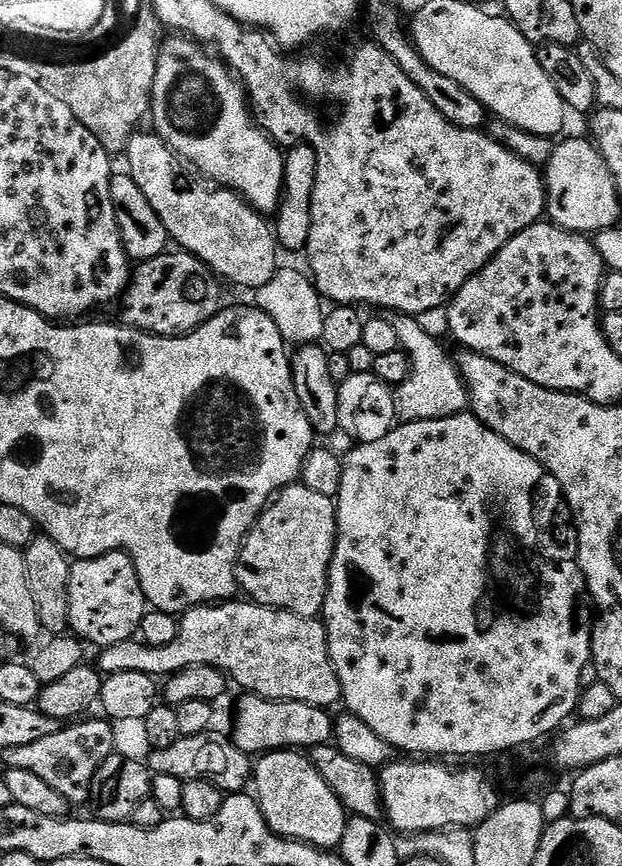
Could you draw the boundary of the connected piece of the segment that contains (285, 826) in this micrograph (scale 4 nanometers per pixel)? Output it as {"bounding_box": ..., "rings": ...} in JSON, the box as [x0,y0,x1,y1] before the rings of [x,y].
{"bounding_box":[254,750,350,849],"rings":[[[281,750],[263,753],[254,764],[254,795],[262,814],[279,836],[288,840],[300,840],[315,848],[339,849],[346,834],[350,816],[334,790],[318,774],[311,759],[300,750]]]}

